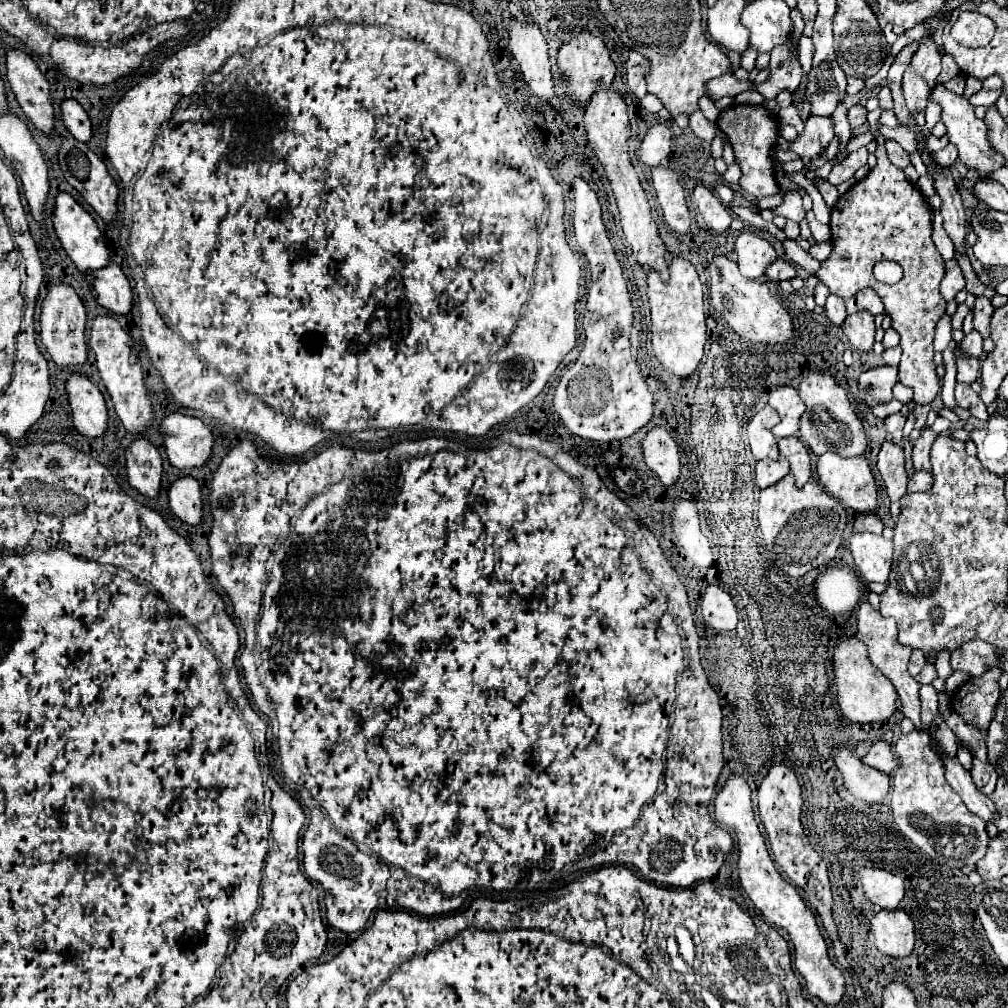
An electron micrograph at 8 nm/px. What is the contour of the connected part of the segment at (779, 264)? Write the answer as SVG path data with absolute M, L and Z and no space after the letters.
M777 259L769 269L767 269L767 279L771 279L771 281L791 281L797 273L795 273L795 267L793 265L789 265L787 261L783 261L783 259Z

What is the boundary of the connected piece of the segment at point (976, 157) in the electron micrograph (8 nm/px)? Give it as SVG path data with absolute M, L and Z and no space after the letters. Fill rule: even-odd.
M937 85L935 91L933 91L933 99L943 107L943 123L947 127L947 137L957 147L959 159L965 163L965 167L969 171L973 171L981 181L985 181L985 179L989 179L989 175L993 171L997 171L997 169L1001 169L1005 165L1003 155L997 155L995 149L987 141L987 127L985 127L985 123L975 117L973 105L965 97L959 97L959 95L947 91L943 85Z

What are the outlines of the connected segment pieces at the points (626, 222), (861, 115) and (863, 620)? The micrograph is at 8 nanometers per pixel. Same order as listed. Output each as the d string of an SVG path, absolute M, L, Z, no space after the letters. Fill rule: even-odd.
M601 89L591 97L591 101L585 109L585 129L587 129L587 141L589 141L591 149L595 151L599 163L603 165L605 175L611 183L611 189L613 189L613 195L617 199L617 207L619 207L619 213L621 213L623 233L625 233L625 239L631 243L633 257L641 265L659 271L661 279L667 281L669 279L669 269L667 269L667 263L665 263L667 249L665 249L665 243L661 241L661 237L657 233L657 225L653 223L649 203L647 203L647 195L641 189L637 173L635 173L635 169L629 161L629 151L627 151L627 139L629 139L627 105L615 89Z
M855 105L855 107L851 107L849 111L847 111L847 119L849 119L849 125L851 125L851 129L855 129L855 127L861 127L863 123L867 123L867 117L865 117L865 105Z
M863 601L859 605L859 611L857 611L857 637L869 647L869 659L871 663L895 685L897 693L899 693L899 699L901 699L901 711L905 713L905 717L909 717L913 723L915 723L915 729L923 729L923 723L921 723L921 715L919 715L919 689L921 689L921 683L917 683L909 671L907 671L907 661L909 661L909 655L911 655L911 649L909 647L903 647L899 641L897 641L897 625L895 625L895 619L891 617L881 617L881 613L877 609L871 607L869 601Z

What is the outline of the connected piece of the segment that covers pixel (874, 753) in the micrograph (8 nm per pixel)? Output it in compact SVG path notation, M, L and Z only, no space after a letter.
M879 739L877 743L873 743L873 747L867 751L867 755L863 757L863 761L887 775L891 775L891 771L899 765L897 757L893 755L889 743L885 739Z

